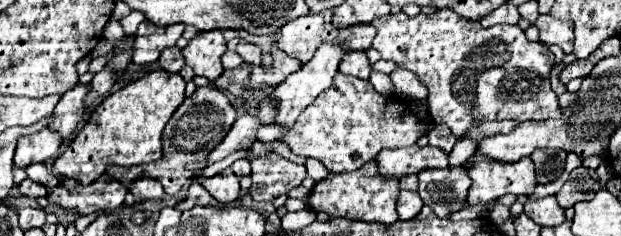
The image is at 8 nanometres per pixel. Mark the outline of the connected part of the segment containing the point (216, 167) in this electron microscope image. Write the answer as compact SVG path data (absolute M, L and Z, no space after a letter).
M249 148L247 150L241 150L241 152L233 152L231 156L227 156L227 158L223 158L223 160L219 160L219 162L215 162L215 164L211 164L203 174L201 174L201 178L203 176L215 176L215 174L219 174L221 170L225 170L225 168L229 168L237 158L243 158L243 156L249 156Z

